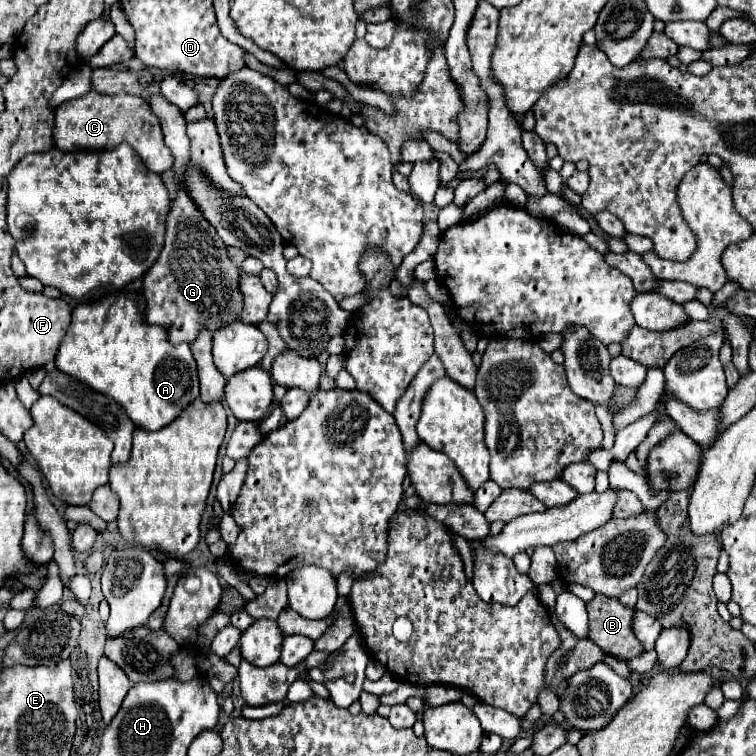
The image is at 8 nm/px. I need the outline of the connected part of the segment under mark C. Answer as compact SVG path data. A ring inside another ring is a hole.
M85 93L73 101L67 101L55 111L55 145L61 151L103 151L115 149L121 143L129 143L149 171L165 173L173 167L173 155L163 141L159 119L155 119L149 103L143 97L133 95L91 95Z

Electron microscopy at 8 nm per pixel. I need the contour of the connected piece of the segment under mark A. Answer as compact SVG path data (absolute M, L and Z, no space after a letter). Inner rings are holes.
M119 291L91 303L79 303L73 309L69 329L63 341L59 343L55 365L67 375L83 379L83 383L95 387L95 391L105 393L117 403L121 403L131 421L147 431L163 429L179 415L179 411L183 411L183 407L187 407L193 399L199 397L199 377L189 345L171 345L163 325L147 323L145 299L139 291Z

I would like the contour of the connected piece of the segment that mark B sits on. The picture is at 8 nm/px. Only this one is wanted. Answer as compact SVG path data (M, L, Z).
M595 595L587 603L589 613L589 639L597 643L603 653L629 661L643 653L643 645L633 633L635 607L619 603L619 599L607 595Z

